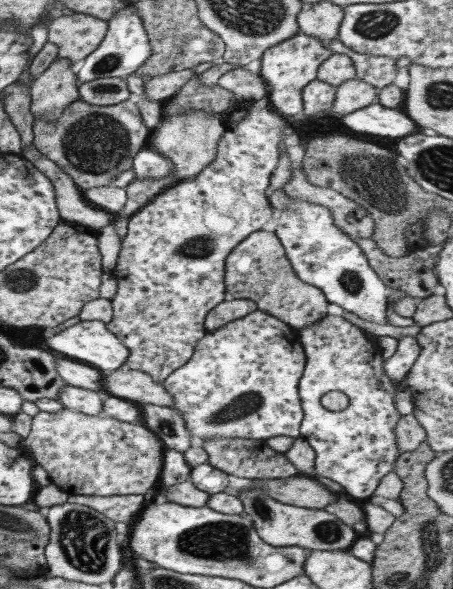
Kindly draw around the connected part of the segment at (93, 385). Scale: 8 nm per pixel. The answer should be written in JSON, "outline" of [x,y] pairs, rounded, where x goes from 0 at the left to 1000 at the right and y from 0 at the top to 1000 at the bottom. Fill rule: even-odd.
{"outline":[[[150,606],[126,613],[126,628],[148,654],[208,662],[225,669],[227,637],[223,628]]]}

